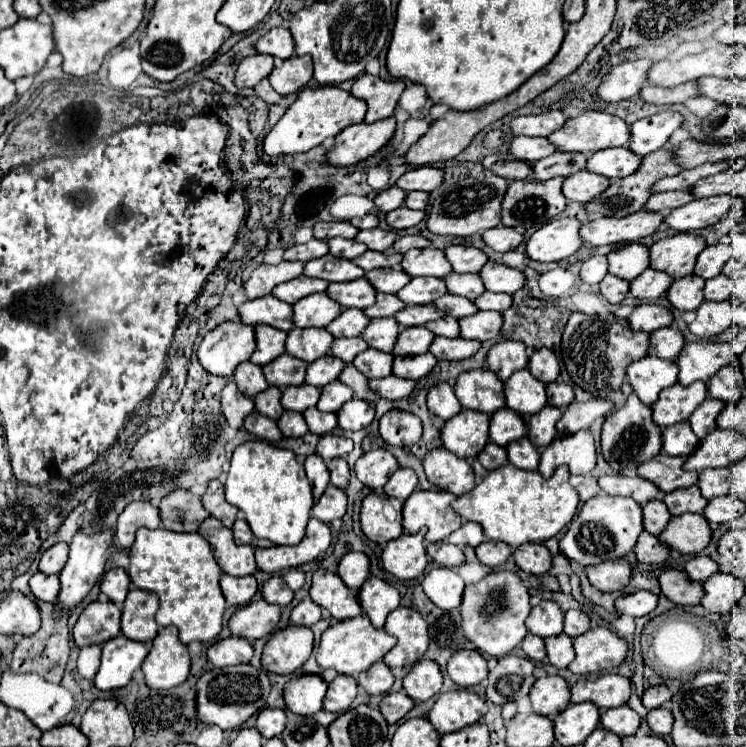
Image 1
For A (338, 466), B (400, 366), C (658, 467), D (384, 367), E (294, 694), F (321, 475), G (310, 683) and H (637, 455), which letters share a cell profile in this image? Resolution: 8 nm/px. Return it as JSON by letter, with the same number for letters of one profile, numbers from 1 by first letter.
{"A":1,"B":2,"C":3,"D":4,"E":5,"F":6,"G":5,"H":7}

